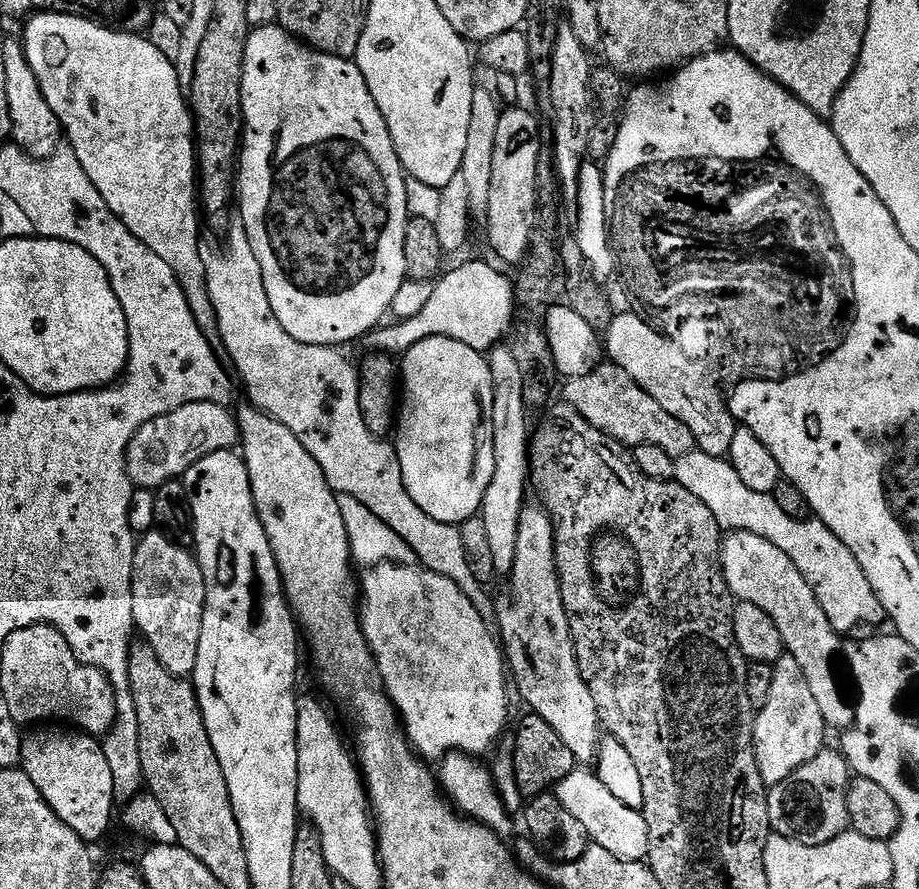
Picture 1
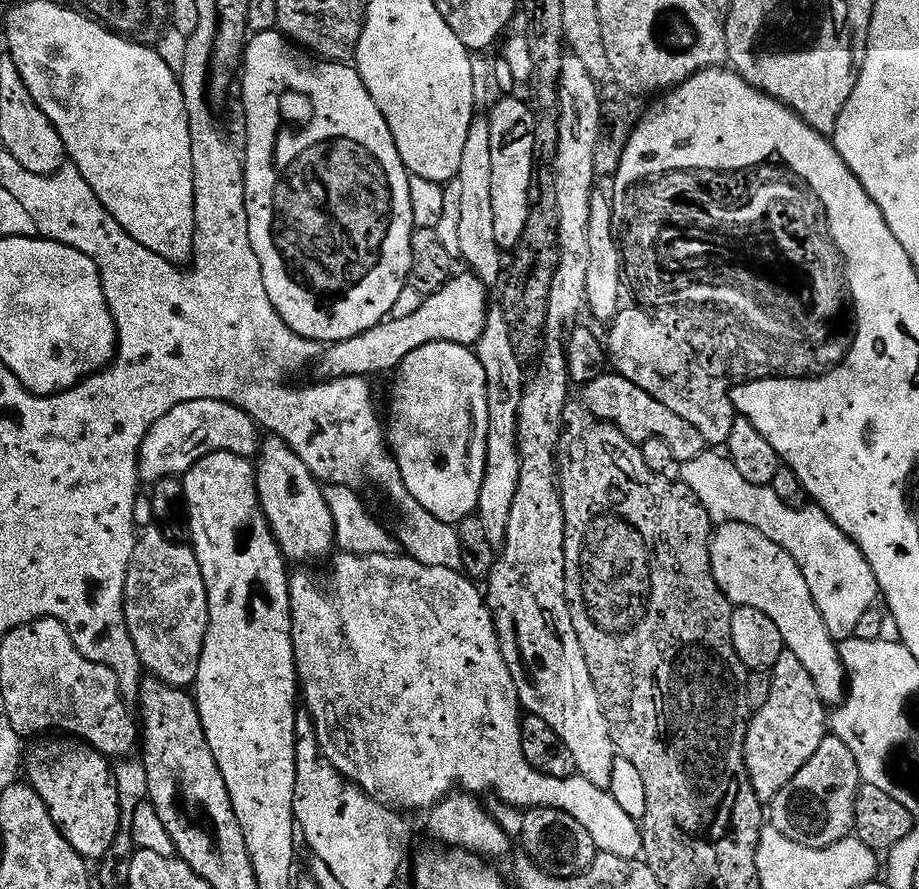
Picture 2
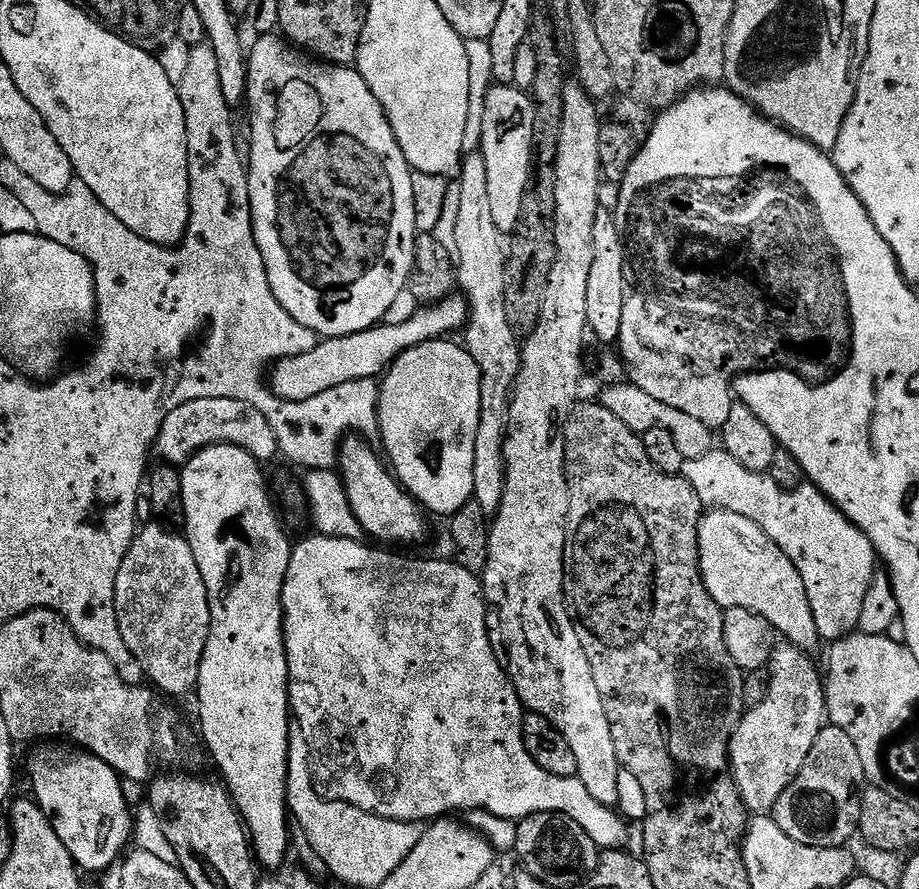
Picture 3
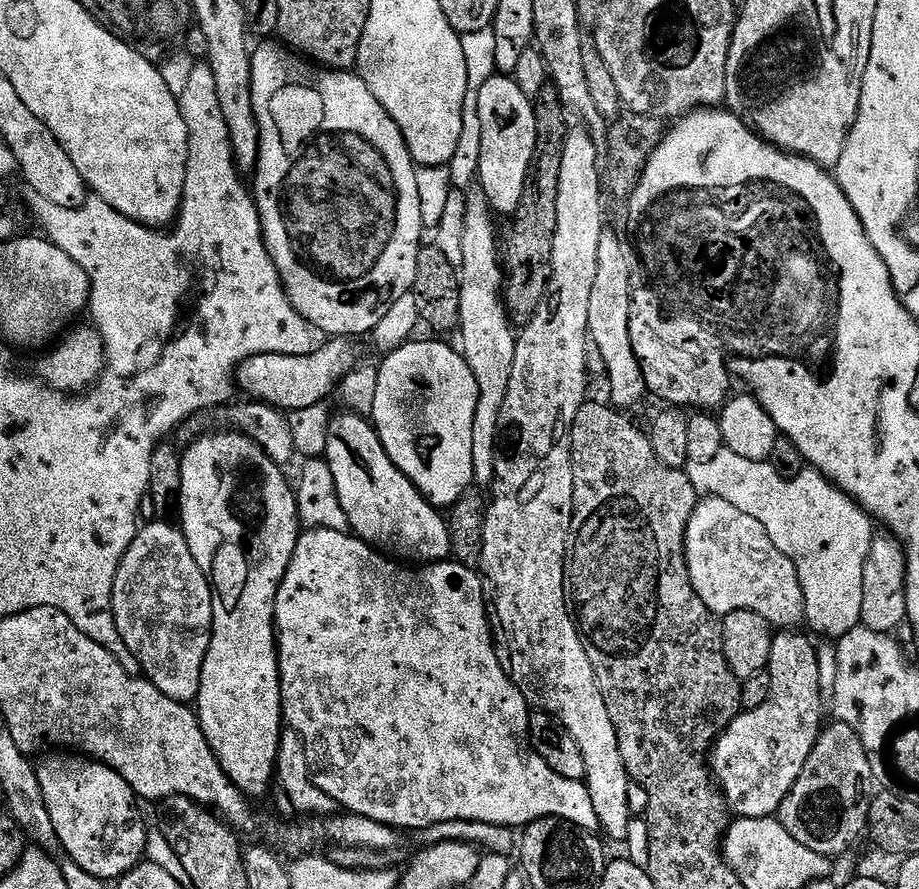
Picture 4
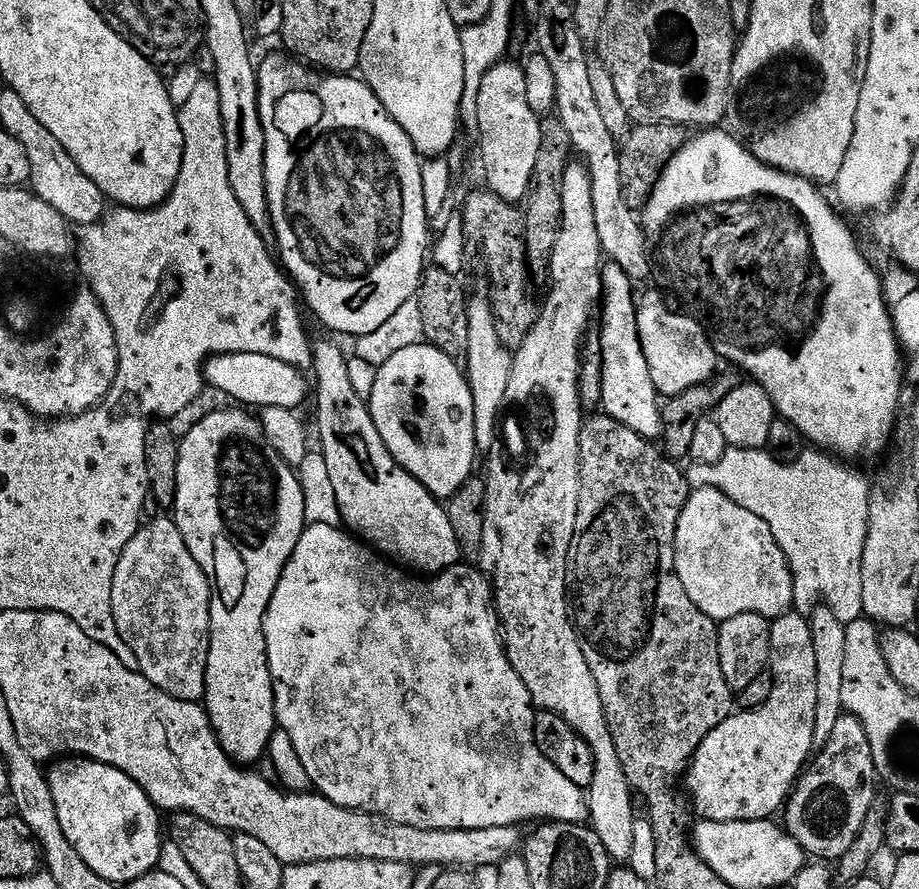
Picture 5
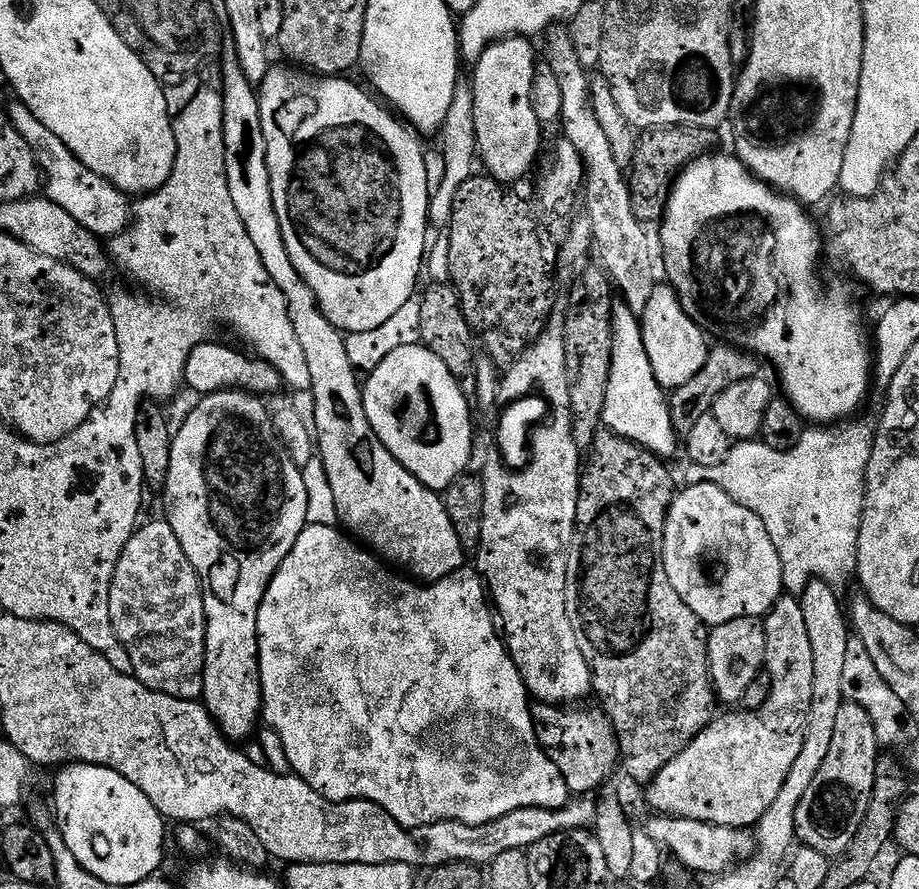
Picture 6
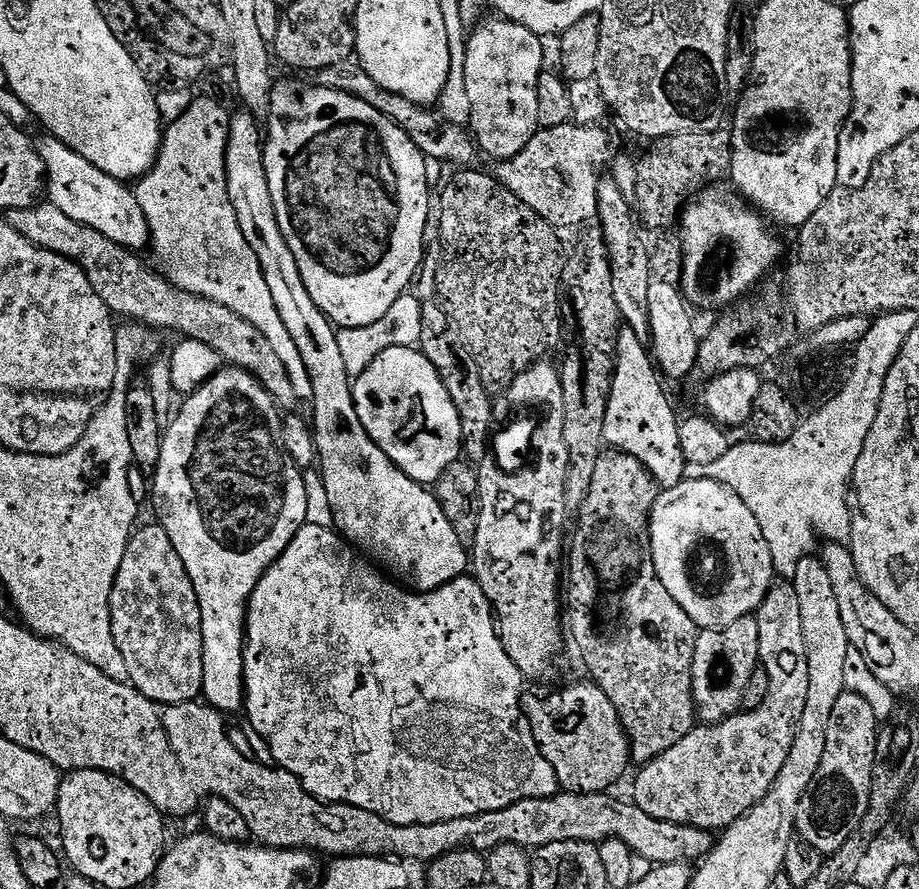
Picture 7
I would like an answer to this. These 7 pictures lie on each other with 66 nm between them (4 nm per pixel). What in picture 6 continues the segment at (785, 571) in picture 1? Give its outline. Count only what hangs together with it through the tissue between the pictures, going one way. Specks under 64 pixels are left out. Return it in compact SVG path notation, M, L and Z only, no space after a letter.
M688 484L673 495L664 527L664 565L666 578L670 578L670 586L678 590L678 598L709 626L747 616L763 618L786 592L782 562L778 550L774 550L774 542L770 542L770 534L766 534L762 518L713 484Z

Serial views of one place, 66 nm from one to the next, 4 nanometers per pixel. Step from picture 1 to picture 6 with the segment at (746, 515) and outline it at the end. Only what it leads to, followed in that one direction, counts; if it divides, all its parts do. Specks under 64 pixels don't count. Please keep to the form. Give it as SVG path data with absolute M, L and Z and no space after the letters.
M849 418L837 423L835 426L809 427L802 434L800 441L792 448L787 448L785 452L774 450L756 440L736 442L733 443L731 450L726 454L726 458L722 462L718 462L718 466L698 466L697 464L689 463L687 465L688 469L684 472L685 481L688 484L713 484L718 486L722 490L726 490L726 494L730 494L730 498L734 498L734 502L746 506L746 510L750 510L754 514L758 514L758 518L762 518L762 522L766 526L766 534L770 534L770 542L774 542L774 550L778 550L778 558L782 562L782 570L784 571L784 587L789 593L799 594L804 592L811 580L825 580L826 583L833 586L841 586L840 584L846 583L848 579L853 579L856 570L858 534L860 533L862 510L864 509L864 475L870 462L872 441L876 439L876 424L873 421L860 419Z

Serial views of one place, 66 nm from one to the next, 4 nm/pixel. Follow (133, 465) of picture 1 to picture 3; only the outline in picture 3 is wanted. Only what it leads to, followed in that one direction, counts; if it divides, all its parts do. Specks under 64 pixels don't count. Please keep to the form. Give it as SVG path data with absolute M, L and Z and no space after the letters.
M198 398L194 402L186 402L174 410L162 422L160 433L154 445L155 455L163 463L173 466L183 466L192 459L196 453L208 448L212 444L233 444L246 450L256 460L267 462L277 459L280 451L278 438L270 428L270 422L254 410L246 402L238 402L234 398Z

